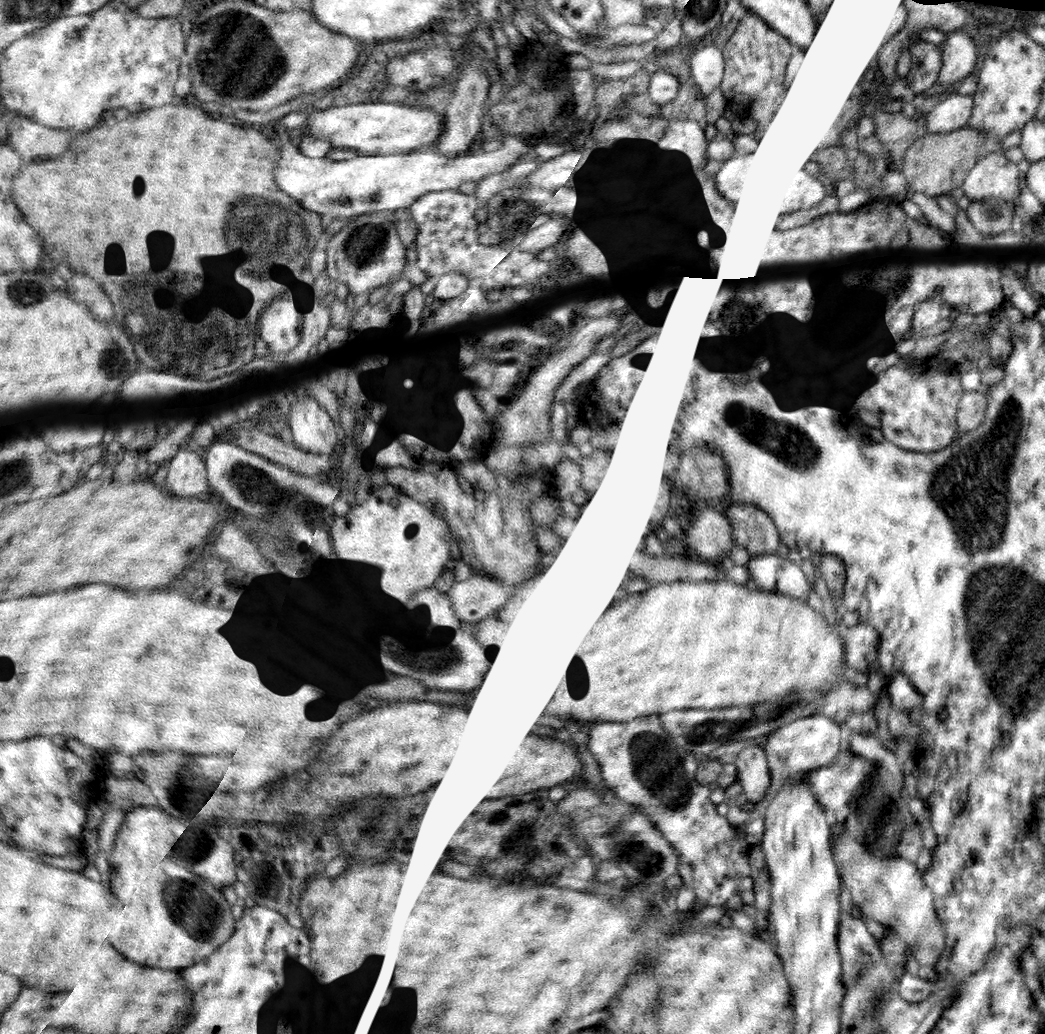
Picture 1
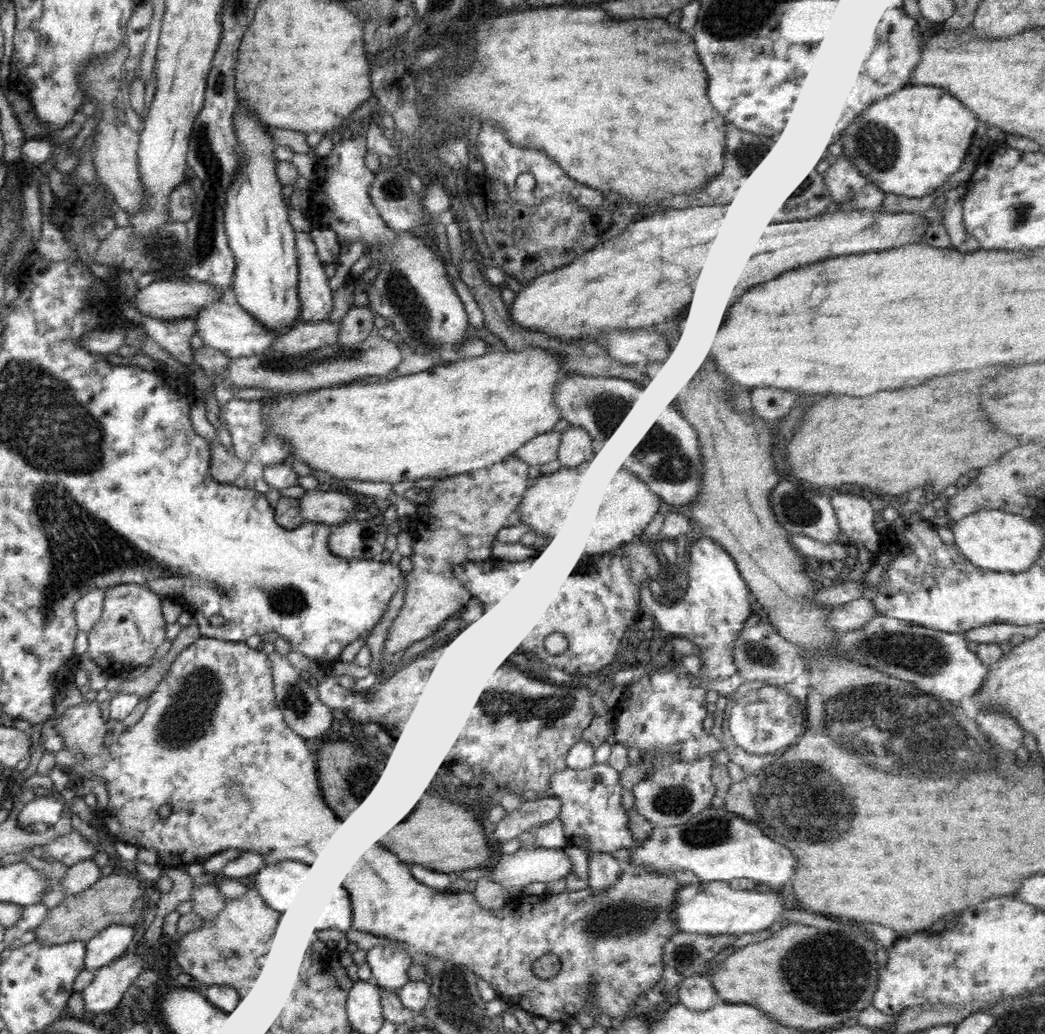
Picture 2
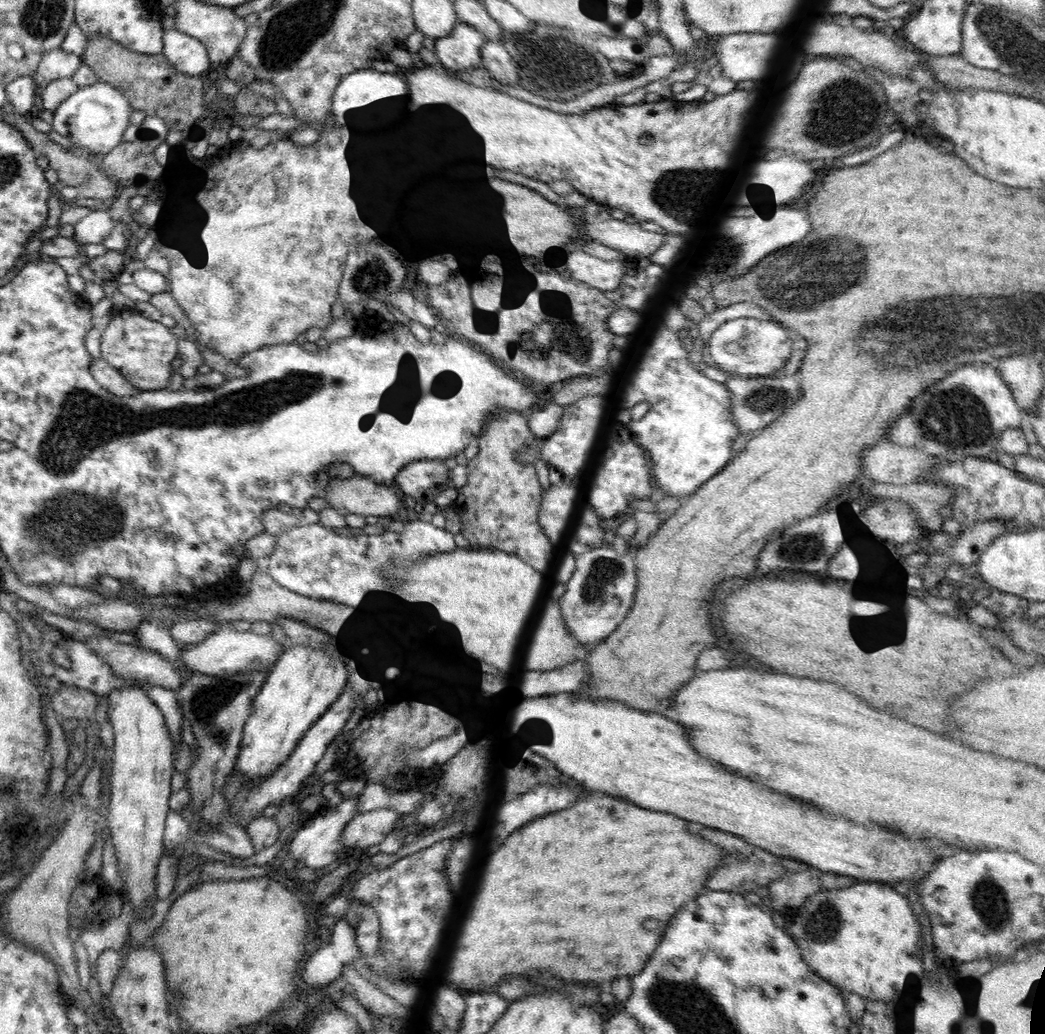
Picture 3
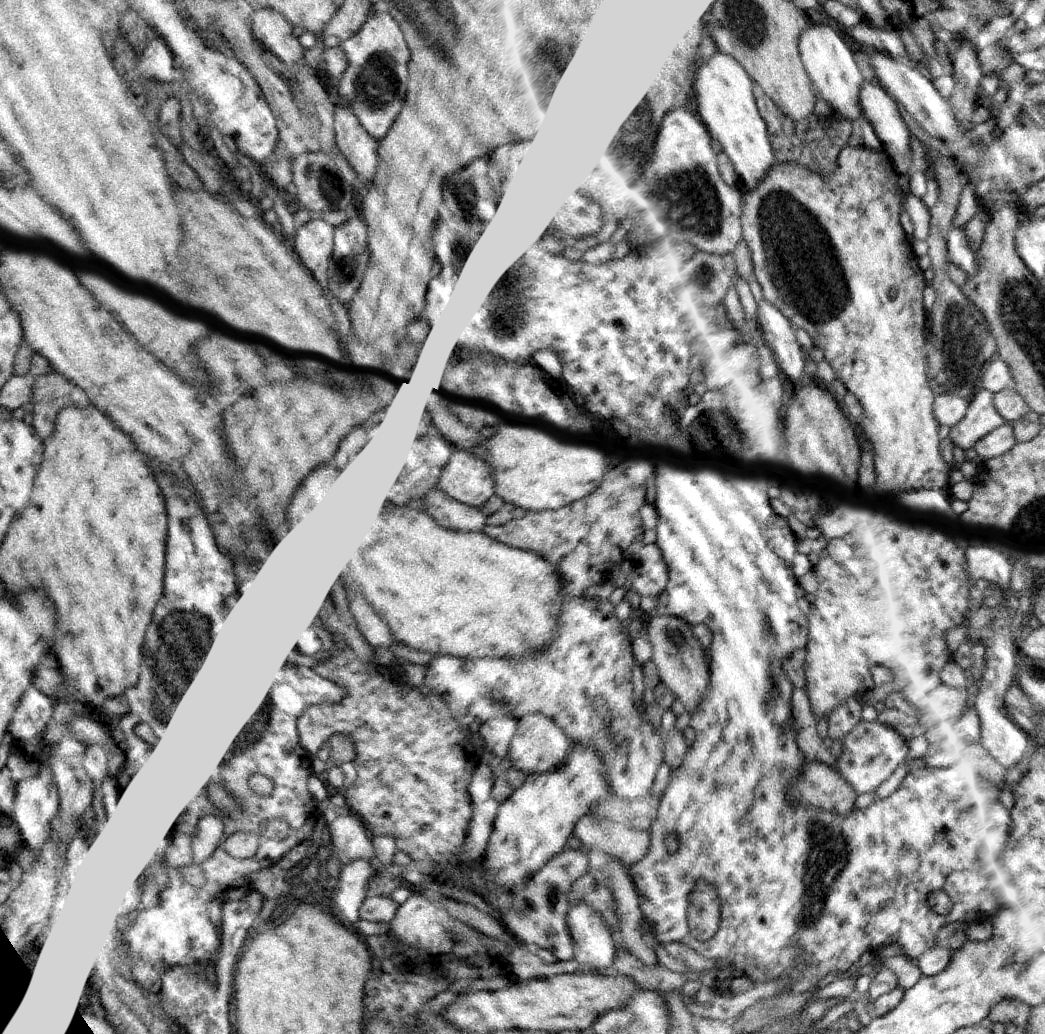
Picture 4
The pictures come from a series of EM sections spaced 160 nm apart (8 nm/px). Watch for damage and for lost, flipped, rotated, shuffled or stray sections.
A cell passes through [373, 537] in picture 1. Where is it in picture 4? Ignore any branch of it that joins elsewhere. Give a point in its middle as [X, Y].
[542, 466]

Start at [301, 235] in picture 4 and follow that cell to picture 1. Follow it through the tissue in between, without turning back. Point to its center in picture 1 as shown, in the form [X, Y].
[187, 473]

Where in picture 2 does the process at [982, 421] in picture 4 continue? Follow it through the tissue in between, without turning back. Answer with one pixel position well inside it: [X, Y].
[388, 965]

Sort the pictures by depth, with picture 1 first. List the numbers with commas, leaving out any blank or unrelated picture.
1, 2, 3, 4

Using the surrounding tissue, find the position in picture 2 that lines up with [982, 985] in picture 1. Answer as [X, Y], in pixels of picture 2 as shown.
[69, 124]

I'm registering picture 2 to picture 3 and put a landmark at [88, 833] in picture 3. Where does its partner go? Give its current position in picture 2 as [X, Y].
[119, 145]

